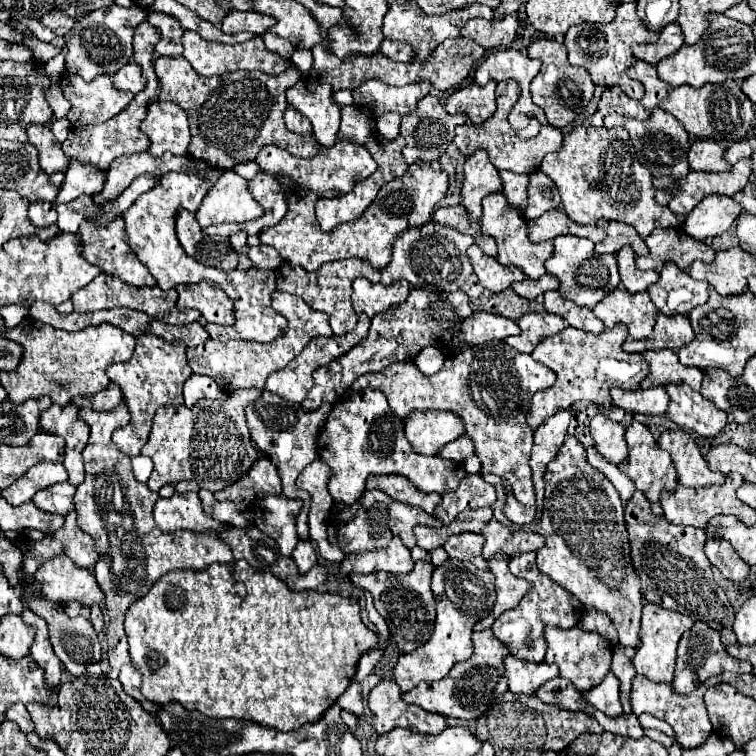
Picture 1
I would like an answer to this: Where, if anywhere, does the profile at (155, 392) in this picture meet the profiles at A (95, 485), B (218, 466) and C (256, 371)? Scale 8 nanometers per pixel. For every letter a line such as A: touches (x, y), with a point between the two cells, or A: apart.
A: touches (122, 427)
B: touches (152, 421)
C: touches (187, 361)

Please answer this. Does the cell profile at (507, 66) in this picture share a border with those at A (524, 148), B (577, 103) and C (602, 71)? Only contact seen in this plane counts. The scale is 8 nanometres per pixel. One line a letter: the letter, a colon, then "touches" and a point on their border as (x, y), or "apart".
A: touches (514, 80)
B: touches (540, 66)
C: apart

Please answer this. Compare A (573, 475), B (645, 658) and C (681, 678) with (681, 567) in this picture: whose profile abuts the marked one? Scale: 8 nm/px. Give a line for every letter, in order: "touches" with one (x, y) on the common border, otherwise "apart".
A: touches (631, 552)
B: touches (672, 609)
C: touches (713, 628)

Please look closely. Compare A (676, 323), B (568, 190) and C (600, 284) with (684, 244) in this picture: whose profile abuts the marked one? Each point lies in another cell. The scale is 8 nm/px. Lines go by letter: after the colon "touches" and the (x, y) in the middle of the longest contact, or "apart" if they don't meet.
A: apart
B: touches (661, 227)
C: apart

